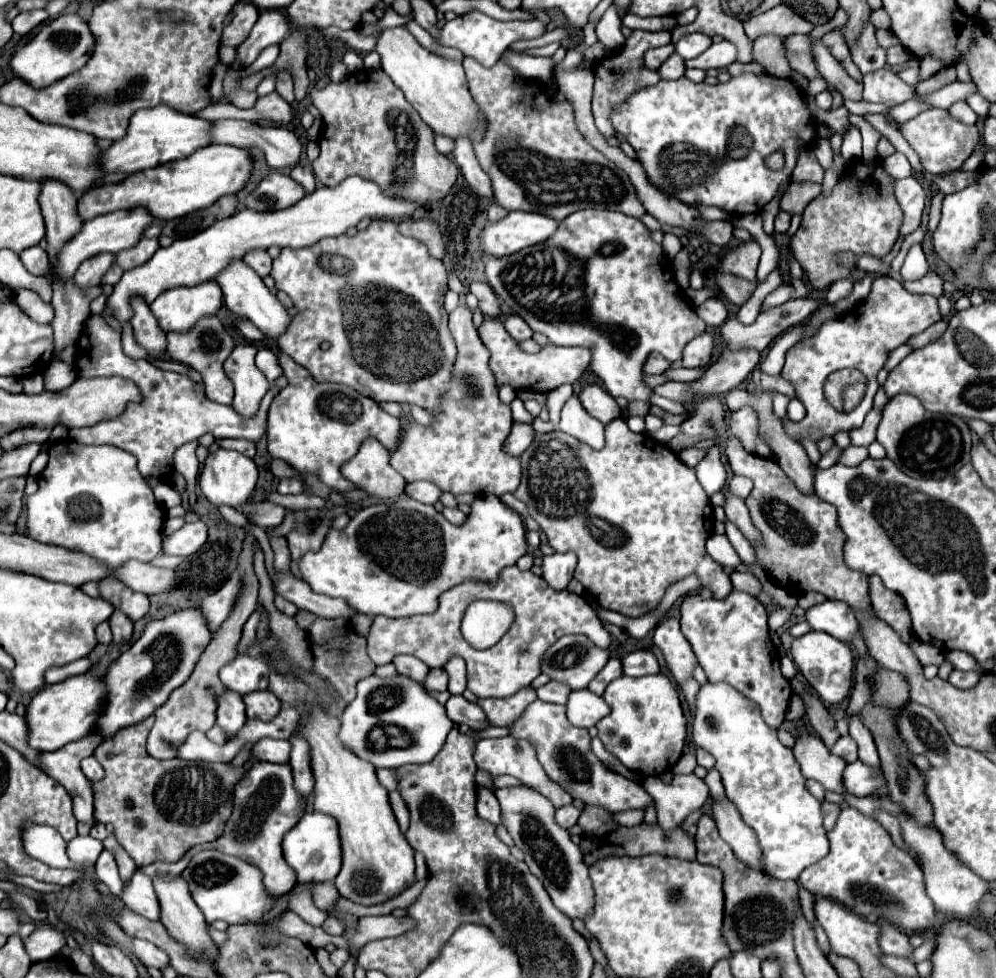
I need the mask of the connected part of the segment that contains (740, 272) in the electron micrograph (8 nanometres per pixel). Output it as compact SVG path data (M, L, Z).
M752 241L748 245L740 245L724 257L720 269L722 269L722 273L736 275L736 277L742 277L746 281L758 283L756 281L756 267L758 267L760 253L762 251L760 251L760 245L756 245L756 241Z

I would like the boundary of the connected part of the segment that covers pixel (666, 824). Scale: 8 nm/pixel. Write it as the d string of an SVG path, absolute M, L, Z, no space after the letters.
M694 773L674 775L670 783L664 783L660 777L646 777L642 785L656 801L658 823L662 829L678 827L688 813L700 809L710 797L706 783Z

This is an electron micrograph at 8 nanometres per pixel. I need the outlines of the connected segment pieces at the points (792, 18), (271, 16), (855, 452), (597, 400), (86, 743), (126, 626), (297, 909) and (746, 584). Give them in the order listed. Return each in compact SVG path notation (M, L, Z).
M776 5L776 9L770 9L768 13L760 13L760 17L750 17L750 21L744 21L744 31L750 39L756 39L762 33L776 33L780 37L788 37L792 33L808 33L810 29L812 23L804 21L786 5Z
M260 9L258 21L254 23L248 39L238 47L238 59L244 65L250 65L264 47L280 43L290 29L290 23L284 13L278 9Z
M850 445L838 459L840 465L860 465L864 459L868 457L868 449L866 447L854 447Z
M596 383L594 385L586 385L578 393L578 397L580 397L580 403L584 405L584 409L592 417L602 421L602 423L610 423L614 417L620 415L620 407L614 401L614 397L608 391L604 391L600 385L596 385Z
M92 733L76 743L64 745L58 751L40 753L36 761L36 767L40 771L44 771L46 775L52 775L52 779L64 785L64 789L70 793L74 801L76 819L86 823L94 823L92 819L94 805L92 805L92 785L80 771L80 761L84 757L90 757L100 743L102 743L100 735Z
M114 609L112 617L108 621L110 621L112 635L114 635L114 643L122 643L132 637L132 621L128 617L124 617L124 613Z
M296 885L292 897L290 897L290 903L288 903L290 911L294 911L296 915L300 915L308 925L312 927L320 927L324 923L324 919L328 917L326 911L318 909L312 901L312 895L302 887L302 885Z
M734 571L734 573L730 575L730 581L732 581L732 585L734 585L736 591L746 591L746 593L750 593L752 597L756 597L756 595L760 593L760 589L762 589L760 581L758 581L754 575L750 575L750 573Z

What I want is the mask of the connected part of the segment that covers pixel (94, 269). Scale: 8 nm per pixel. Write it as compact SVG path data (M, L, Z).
M102 253L102 255L96 255L96 257L84 261L84 263L78 267L78 271L74 273L74 283L76 283L76 287L86 289L86 287L96 287L96 285L100 285L102 277L104 277L104 273L108 271L108 267L112 265L112 261L114 261L114 255L110 255L110 253Z

